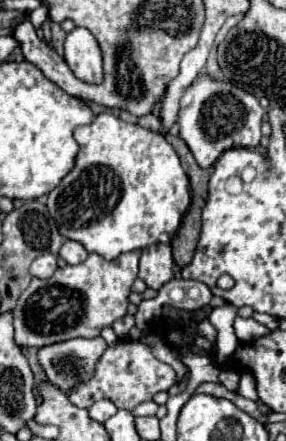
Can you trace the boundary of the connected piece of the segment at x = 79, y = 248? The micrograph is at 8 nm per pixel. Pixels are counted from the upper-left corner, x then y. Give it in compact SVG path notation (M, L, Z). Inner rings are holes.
M65 241L65 243L61 245L61 249L59 249L59 257L61 257L65 263L69 263L69 265L77 265L77 263L85 261L87 255L89 255L89 253L85 251L85 247L83 247L81 243L77 243L77 241Z

